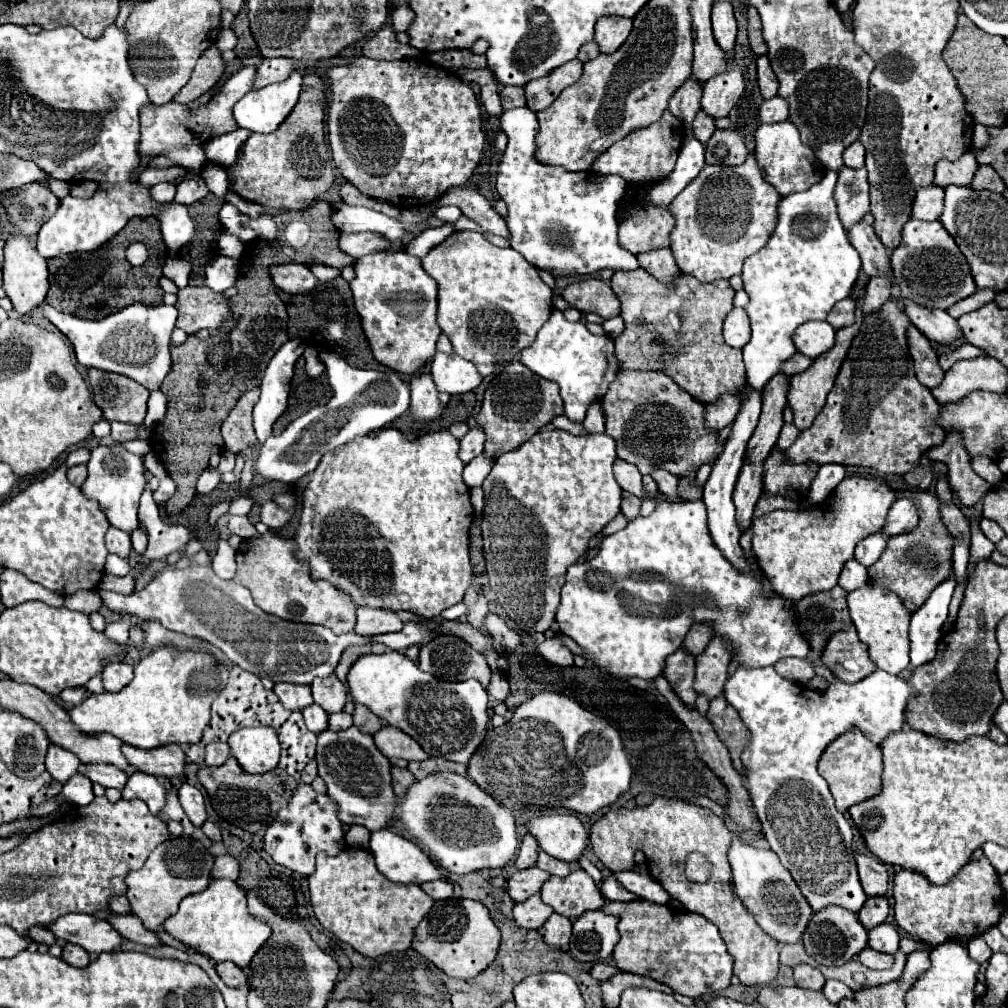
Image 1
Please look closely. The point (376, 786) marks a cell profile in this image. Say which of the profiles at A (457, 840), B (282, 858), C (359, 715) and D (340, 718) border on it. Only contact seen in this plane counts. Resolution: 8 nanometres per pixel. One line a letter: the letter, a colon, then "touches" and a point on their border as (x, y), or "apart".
A: touches (393, 808)
B: touches (336, 807)
C: touches (361, 730)
D: touches (339, 730)

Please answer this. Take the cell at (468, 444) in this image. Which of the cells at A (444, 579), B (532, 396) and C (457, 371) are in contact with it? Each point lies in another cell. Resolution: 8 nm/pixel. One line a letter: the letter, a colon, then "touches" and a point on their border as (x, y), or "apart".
A: touches (458, 455)
B: touches (485, 437)
C: apart

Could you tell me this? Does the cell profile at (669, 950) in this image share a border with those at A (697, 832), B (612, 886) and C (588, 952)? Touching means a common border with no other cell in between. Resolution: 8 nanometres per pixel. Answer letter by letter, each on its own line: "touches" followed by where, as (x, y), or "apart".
A: touches (719, 934)
B: touches (623, 901)
C: touches (616, 928)

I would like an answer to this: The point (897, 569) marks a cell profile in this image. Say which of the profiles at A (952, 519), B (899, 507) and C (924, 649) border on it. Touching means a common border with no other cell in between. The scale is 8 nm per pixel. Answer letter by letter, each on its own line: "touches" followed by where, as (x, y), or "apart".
A: touches (943, 522)
B: touches (917, 515)
C: touches (933, 590)

